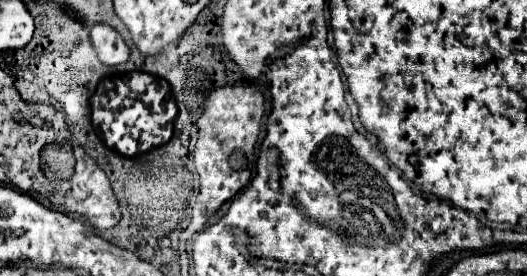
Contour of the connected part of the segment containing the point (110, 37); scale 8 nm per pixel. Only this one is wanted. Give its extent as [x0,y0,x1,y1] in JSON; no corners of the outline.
[91,24,129,66]

